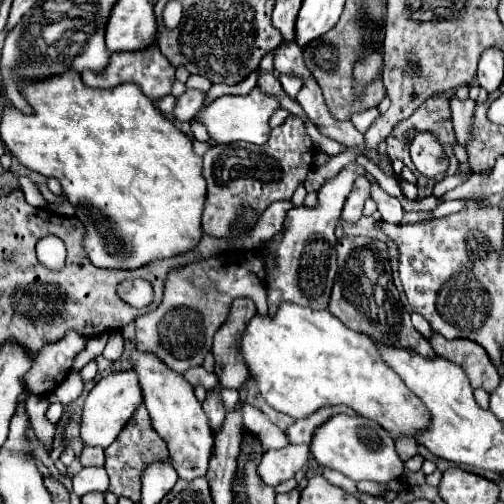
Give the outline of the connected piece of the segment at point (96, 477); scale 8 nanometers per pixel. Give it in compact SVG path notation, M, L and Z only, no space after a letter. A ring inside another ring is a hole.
M84 467L78 475L72 477L72 483L74 483L74 493L78 497L90 491L100 491L100 493L108 491L108 475L104 467Z

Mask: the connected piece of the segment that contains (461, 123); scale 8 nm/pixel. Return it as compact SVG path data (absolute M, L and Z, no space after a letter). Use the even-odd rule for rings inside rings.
M452 97L452 122L456 134L457 142L467 146L471 138L470 123L472 123L472 113L474 113L476 103L472 99L458 101Z

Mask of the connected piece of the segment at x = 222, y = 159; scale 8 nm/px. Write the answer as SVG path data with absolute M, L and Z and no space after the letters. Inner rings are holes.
M290 115L280 127L272 129L270 141L264 145L236 141L210 147L202 165L202 173L208 183L202 229L210 235L226 237L240 205L250 205L258 211L264 211L270 201L290 199L296 187L304 183L308 171L312 171L314 153L316 149L312 137L306 133L306 123L296 115Z

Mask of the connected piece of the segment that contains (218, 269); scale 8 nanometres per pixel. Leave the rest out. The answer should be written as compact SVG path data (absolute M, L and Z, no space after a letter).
M232 251L232 255L226 253L226 259L222 255L216 255L184 265L180 269L170 269L164 285L164 297L158 309L136 319L138 347L142 351L152 351L178 373L186 373L190 367L202 365L204 357L212 349L214 331L224 325L230 303L236 297L250 297L254 299L260 313L268 311L264 277L266 271L262 255L258 255L256 251Z

